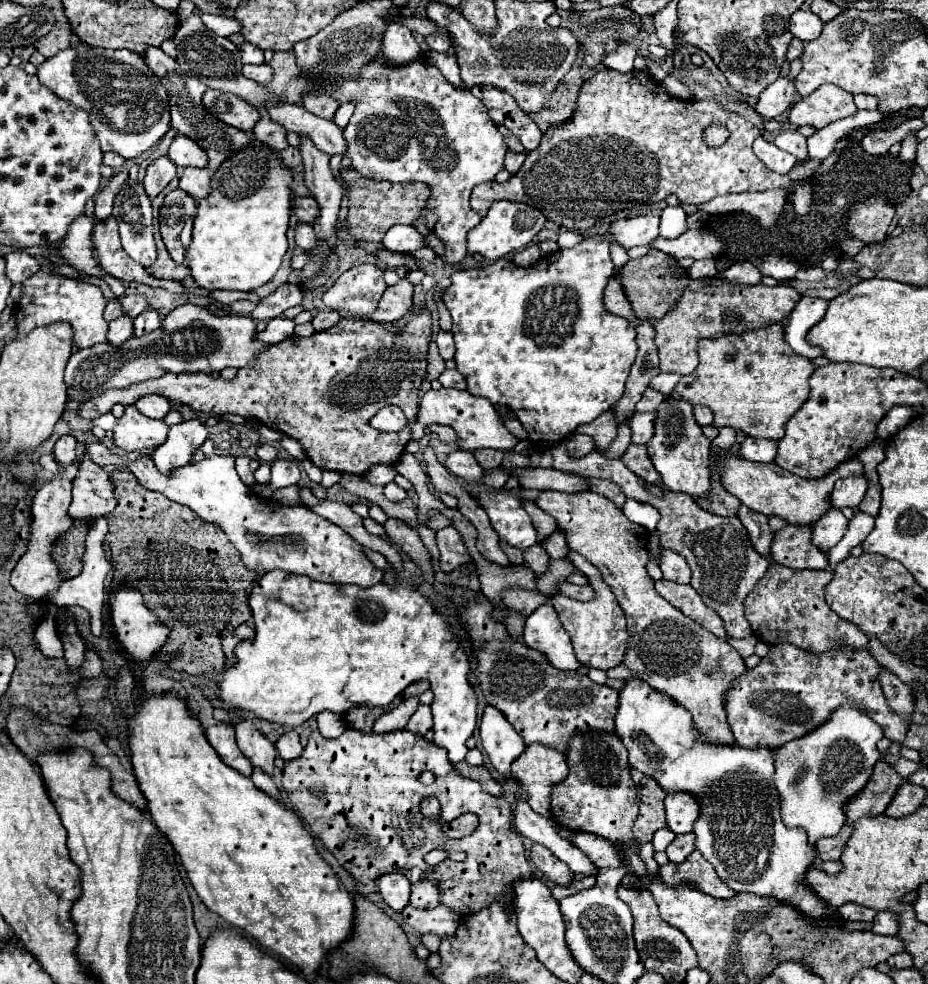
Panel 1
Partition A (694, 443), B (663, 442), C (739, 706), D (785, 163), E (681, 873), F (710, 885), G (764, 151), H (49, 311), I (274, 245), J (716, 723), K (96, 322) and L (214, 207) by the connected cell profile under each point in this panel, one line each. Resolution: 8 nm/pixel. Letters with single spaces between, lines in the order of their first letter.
A B
C
D G
E F
H K
I L
J

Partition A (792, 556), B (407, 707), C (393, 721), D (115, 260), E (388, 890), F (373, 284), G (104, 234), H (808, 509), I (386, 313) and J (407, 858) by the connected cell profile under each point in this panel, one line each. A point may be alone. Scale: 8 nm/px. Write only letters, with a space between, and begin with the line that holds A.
A
B C
D G
E
F
H
I
J

